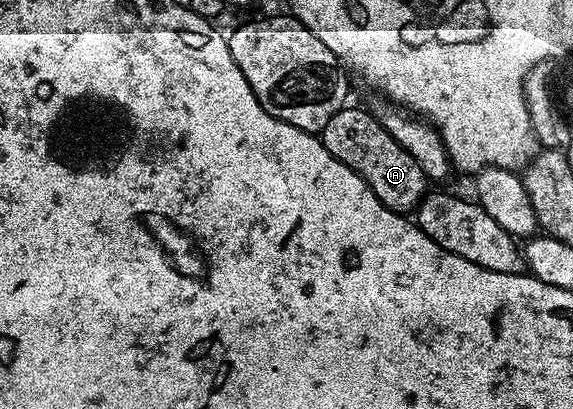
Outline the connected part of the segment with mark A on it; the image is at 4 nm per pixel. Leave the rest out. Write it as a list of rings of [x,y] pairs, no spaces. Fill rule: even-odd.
[[[353,104],[345,105],[343,110],[330,116],[330,124],[322,131],[322,141],[326,149],[342,164],[346,164],[378,196],[386,208],[397,212],[412,212],[420,205],[426,191],[429,189],[429,179],[424,177],[422,168],[386,128],[367,109],[359,110]]]

